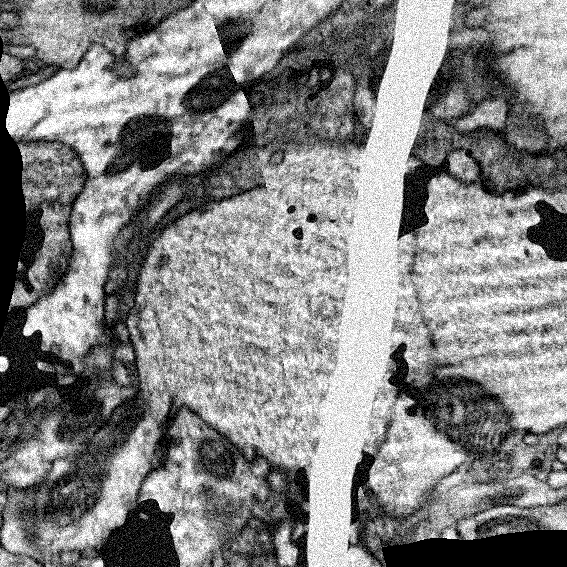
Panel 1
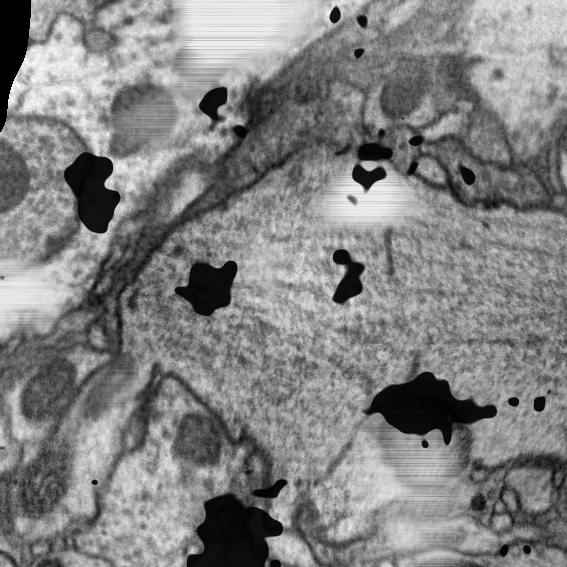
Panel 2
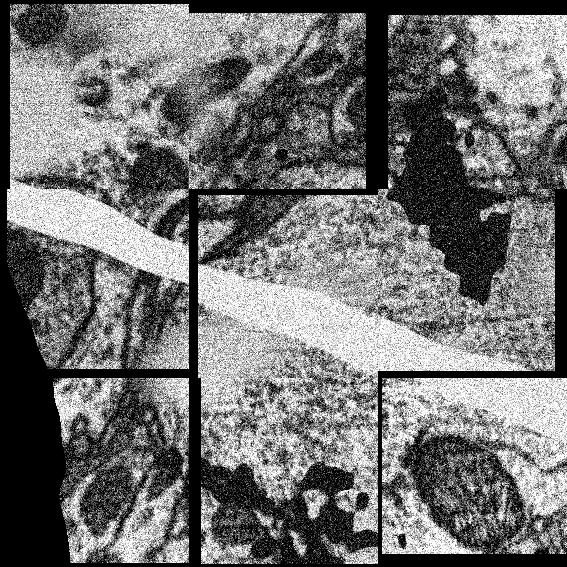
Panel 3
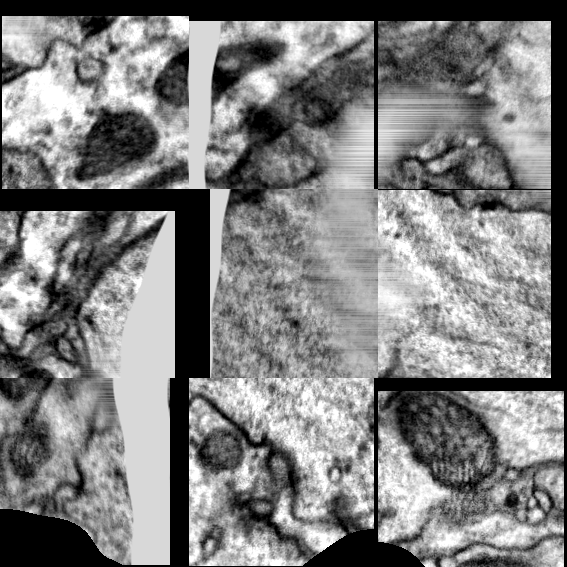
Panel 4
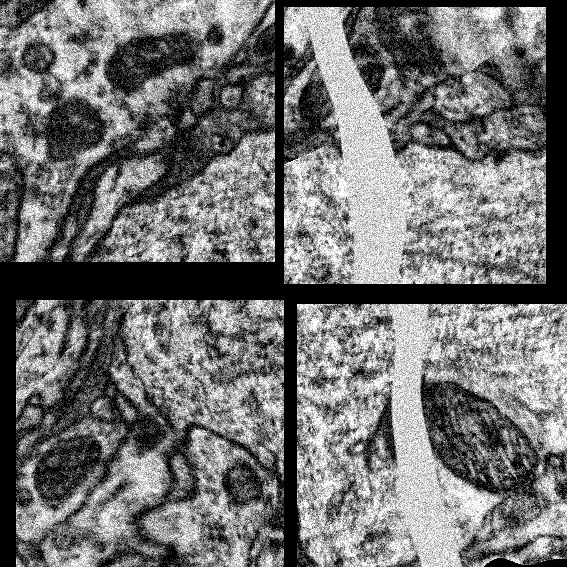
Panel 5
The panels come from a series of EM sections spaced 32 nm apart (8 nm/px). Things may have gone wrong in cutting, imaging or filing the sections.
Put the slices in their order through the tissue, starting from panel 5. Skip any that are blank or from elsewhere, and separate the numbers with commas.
5, 3, 4, 2, 1

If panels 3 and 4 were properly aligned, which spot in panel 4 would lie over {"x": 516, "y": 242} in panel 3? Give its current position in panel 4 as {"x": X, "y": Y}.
{"x": 525, "y": 260}

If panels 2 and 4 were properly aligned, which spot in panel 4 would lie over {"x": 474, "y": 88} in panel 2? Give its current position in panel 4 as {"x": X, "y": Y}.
{"x": 482, "y": 127}

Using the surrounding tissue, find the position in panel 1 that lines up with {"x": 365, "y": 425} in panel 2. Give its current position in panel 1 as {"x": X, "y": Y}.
{"x": 401, "y": 403}

